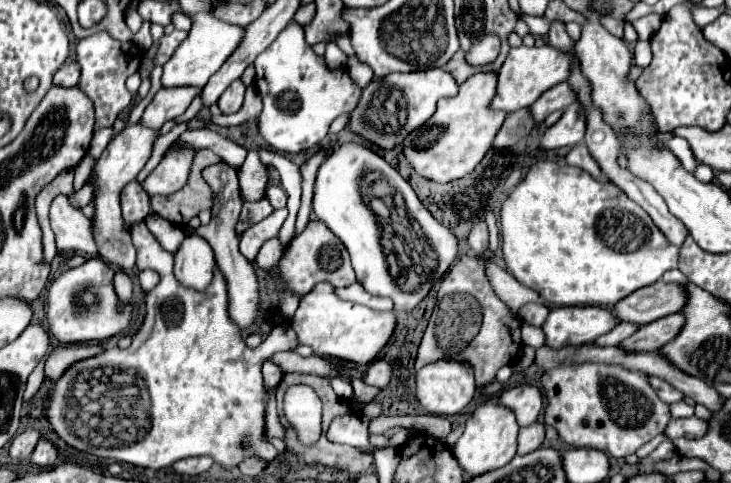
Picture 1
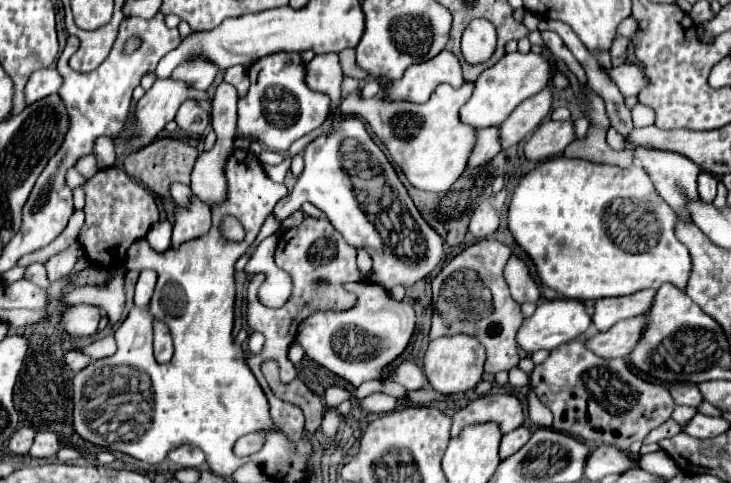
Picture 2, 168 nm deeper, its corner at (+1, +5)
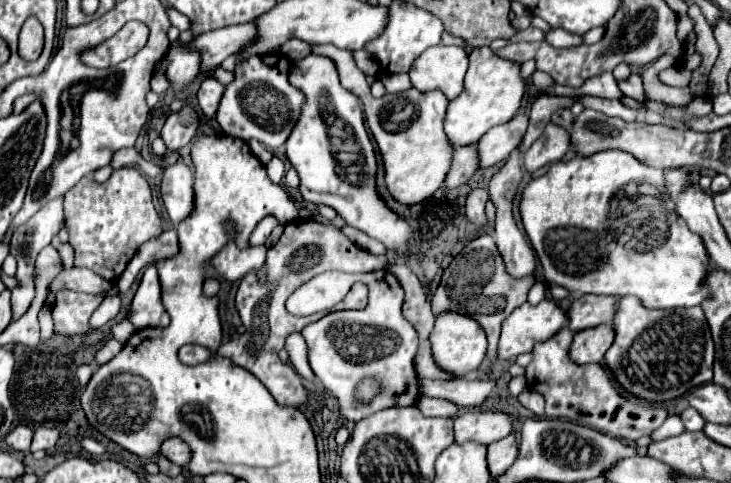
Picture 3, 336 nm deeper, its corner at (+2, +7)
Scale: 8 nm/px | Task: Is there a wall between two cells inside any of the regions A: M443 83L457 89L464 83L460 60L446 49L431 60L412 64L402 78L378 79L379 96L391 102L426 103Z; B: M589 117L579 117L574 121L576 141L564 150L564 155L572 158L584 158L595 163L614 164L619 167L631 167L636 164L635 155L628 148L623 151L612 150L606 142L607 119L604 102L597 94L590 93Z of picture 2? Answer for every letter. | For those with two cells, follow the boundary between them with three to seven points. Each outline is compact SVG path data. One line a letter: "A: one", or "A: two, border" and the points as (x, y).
A: one
B: two, border (589, 117), (587, 134), (582, 139), (576, 141)

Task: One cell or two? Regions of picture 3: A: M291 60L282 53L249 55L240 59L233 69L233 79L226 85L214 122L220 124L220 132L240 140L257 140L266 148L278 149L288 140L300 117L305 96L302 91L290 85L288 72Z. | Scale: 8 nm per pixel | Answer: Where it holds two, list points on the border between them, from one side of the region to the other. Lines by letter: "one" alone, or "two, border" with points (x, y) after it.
A: one

